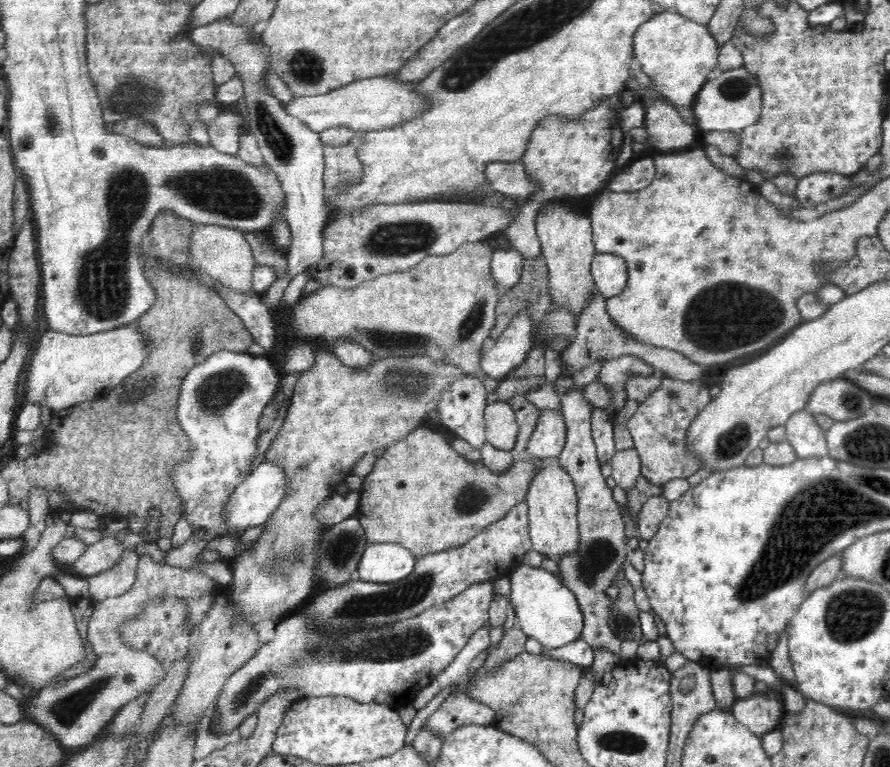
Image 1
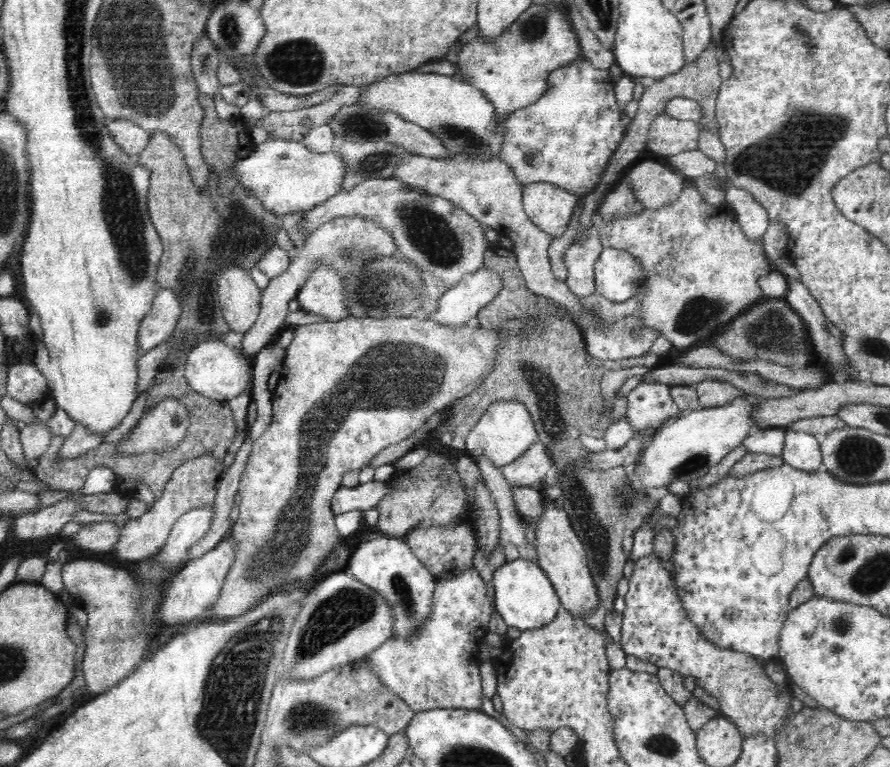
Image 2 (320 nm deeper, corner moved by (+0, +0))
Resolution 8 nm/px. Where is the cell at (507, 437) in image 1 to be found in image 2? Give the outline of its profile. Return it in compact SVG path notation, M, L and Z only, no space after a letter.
M500 401L488 406L476 426L473 426L468 433L466 453L475 462L480 454L484 454L496 464L496 467L503 468L520 458L528 447L536 442L539 442L539 436L534 421L525 406L516 401Z

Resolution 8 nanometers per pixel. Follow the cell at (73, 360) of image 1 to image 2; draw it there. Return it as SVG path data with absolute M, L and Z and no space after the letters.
M157 289L151 309L137 328L137 348L145 352L168 342L173 330L176 330L180 314L180 300L176 298L176 293L168 289Z

